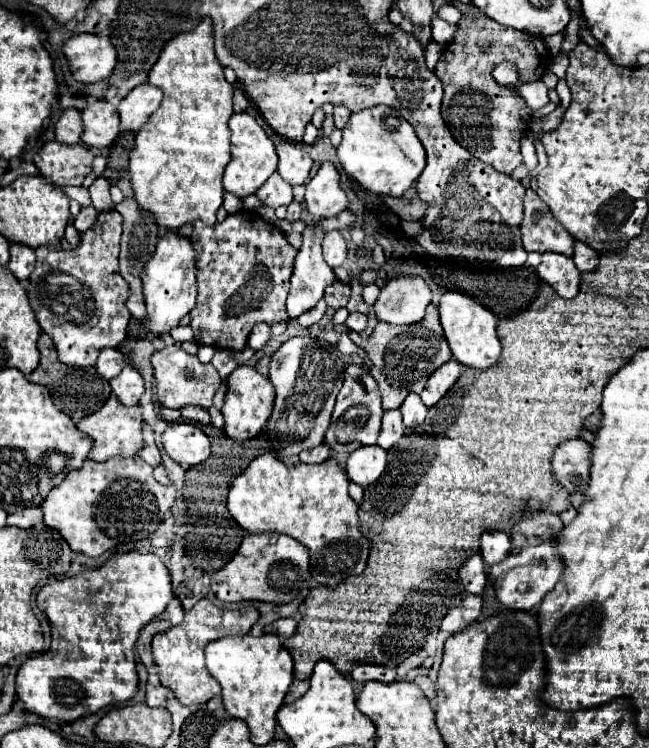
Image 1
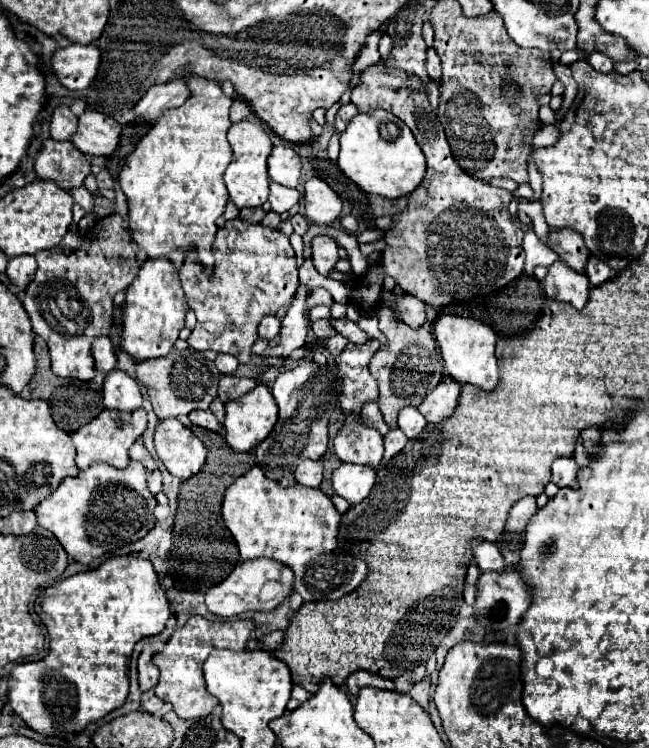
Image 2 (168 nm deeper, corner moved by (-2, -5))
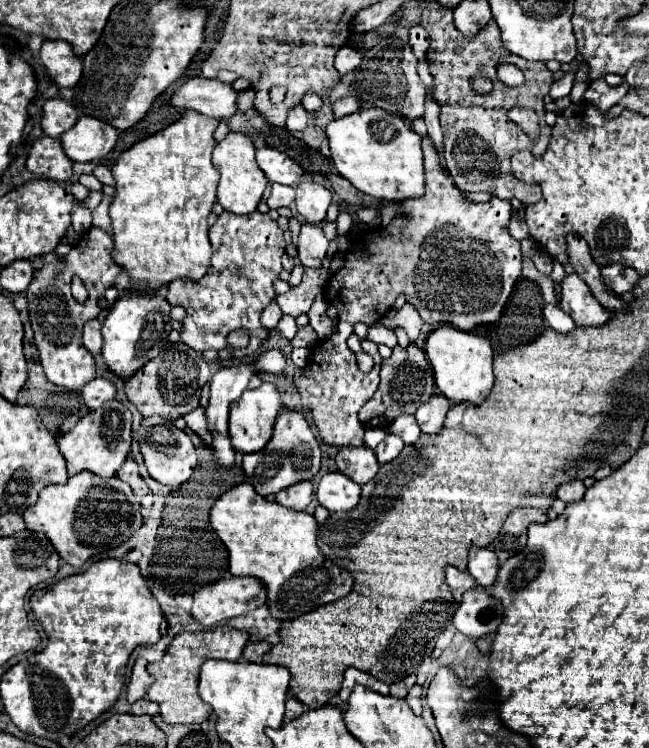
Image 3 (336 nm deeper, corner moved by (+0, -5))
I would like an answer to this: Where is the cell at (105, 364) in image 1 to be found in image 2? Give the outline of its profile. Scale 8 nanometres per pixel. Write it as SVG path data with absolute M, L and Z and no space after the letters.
M101 335L93 341L93 347L91 347L91 353L93 353L93 359L95 359L95 369L105 377L109 371L115 369L117 365L117 357L115 357L115 349L113 349L113 343L109 337Z

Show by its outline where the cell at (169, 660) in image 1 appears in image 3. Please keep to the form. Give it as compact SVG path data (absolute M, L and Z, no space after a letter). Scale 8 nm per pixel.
M209 629L201 633L179 633L167 647L165 657L159 663L149 663L147 671L155 677L155 683L147 691L147 699L159 703L159 713L167 723L203 723L211 715L211 705L207 705L199 693L199 667L205 659L227 659L239 661L249 637L247 631L237 629Z

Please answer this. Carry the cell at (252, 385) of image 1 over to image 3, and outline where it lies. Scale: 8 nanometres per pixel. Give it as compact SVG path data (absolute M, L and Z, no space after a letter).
M263 383L257 389L245 389L243 395L231 405L231 411L229 411L229 437L231 437L233 449L239 453L255 453L263 449L271 439L273 425L281 407L283 403L279 399L279 393L271 383Z

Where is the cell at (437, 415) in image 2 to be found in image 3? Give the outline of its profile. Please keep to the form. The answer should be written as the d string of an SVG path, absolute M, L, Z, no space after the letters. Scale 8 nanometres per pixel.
M433 395L415 413L415 419L417 419L421 431L423 433L439 433L443 429L445 415L449 409L451 409L451 401L447 401L447 397Z

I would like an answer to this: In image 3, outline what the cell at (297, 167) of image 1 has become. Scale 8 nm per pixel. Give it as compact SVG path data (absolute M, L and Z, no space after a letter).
M271 147L257 149L257 163L271 183L295 185L303 175L303 169L299 169L299 165L293 159Z

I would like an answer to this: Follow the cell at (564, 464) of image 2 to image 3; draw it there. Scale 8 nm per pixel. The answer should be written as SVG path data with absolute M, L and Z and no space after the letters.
M571 479L567 483L563 483L559 489L557 489L557 495L561 497L561 501L569 503L569 501L579 501L583 495L585 495L585 485L581 479Z

